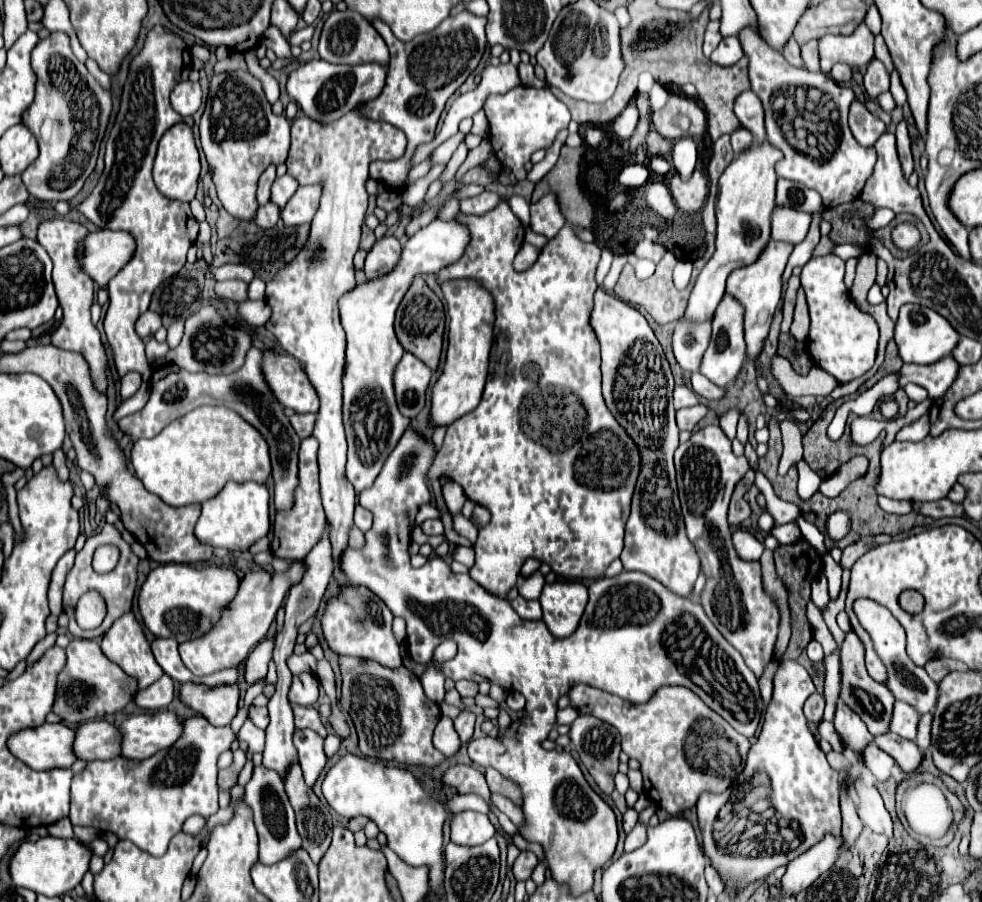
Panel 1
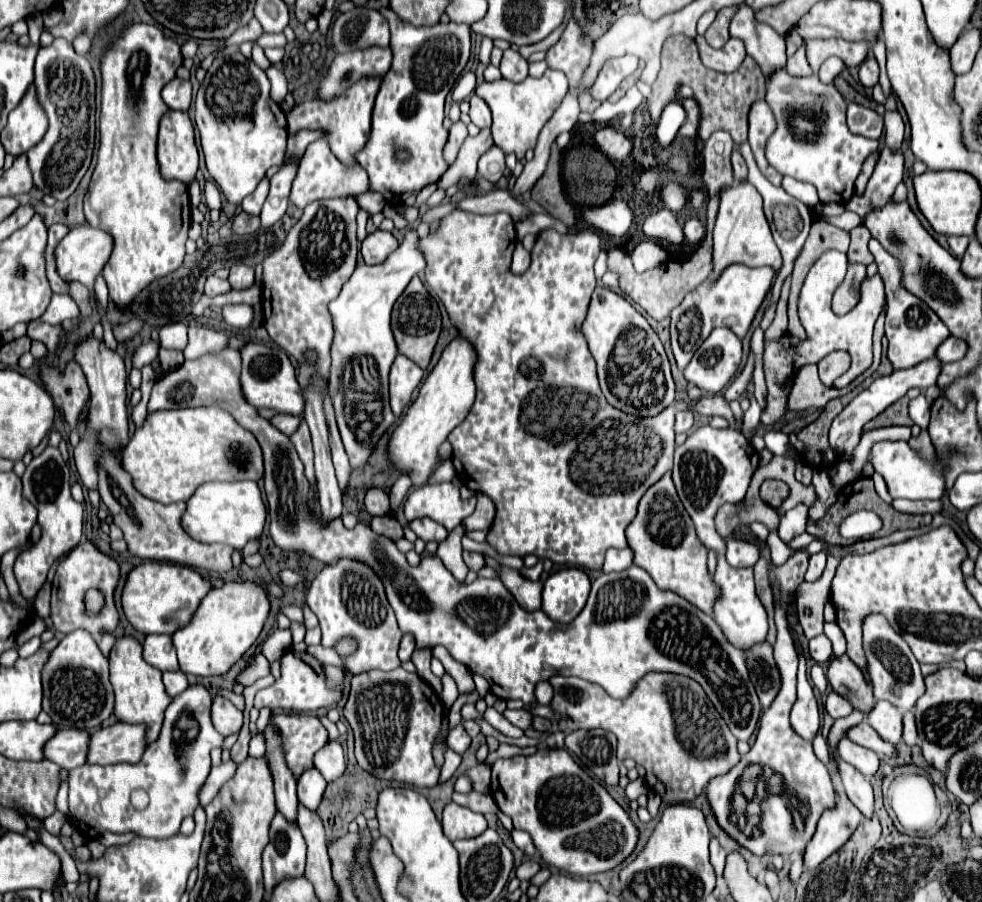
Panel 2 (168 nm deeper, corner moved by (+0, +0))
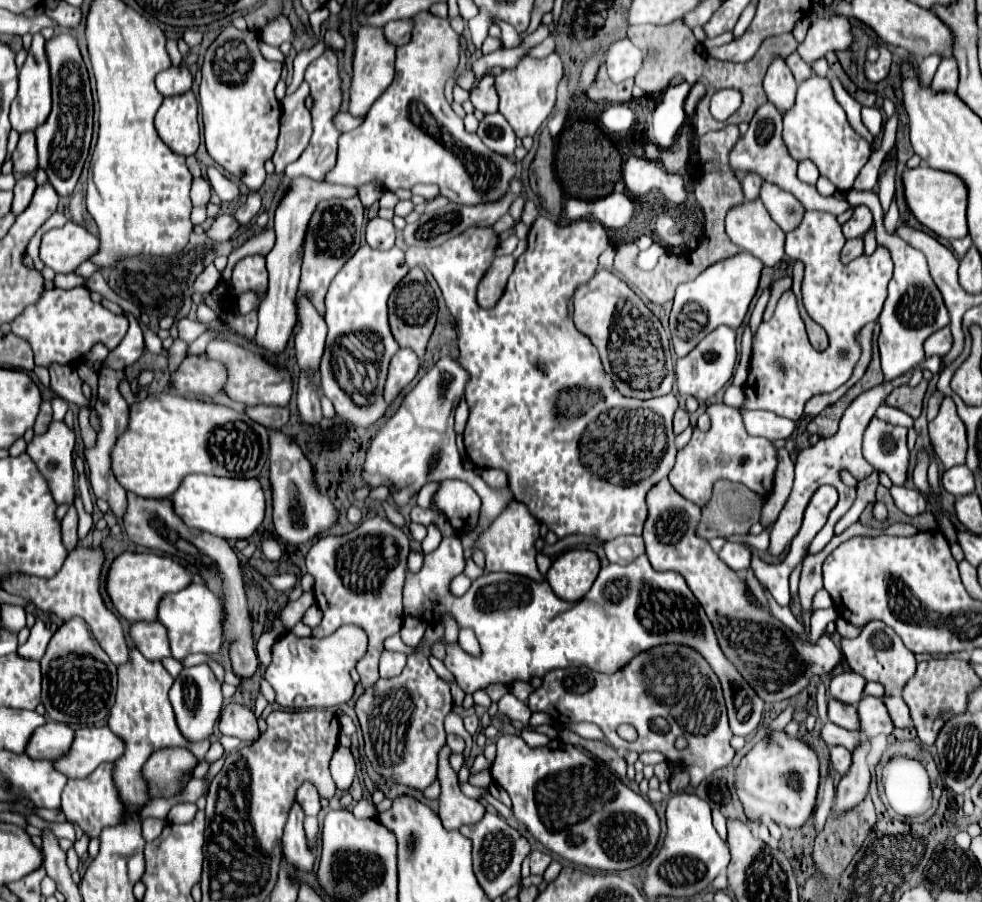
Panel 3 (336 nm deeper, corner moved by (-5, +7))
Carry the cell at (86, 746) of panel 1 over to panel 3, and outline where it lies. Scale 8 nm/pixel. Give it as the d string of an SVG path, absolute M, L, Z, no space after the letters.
M50 720L38 730L34 730L30 738L30 746L26 748L26 754L38 760L44 760L44 758L58 760L70 752L72 742L74 742L74 730L68 724L58 724Z

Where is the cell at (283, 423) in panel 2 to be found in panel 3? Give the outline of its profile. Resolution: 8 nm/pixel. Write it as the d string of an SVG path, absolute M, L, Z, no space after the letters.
M252 406L246 410L246 414L254 418L254 422L266 428L276 428L276 430L280 430L290 418L290 410L280 406Z

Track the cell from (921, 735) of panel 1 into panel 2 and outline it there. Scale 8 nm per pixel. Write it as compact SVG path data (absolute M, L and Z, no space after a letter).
M911 711L903 715L903 741L907 745L917 743L917 727L915 727L915 717L913 717Z

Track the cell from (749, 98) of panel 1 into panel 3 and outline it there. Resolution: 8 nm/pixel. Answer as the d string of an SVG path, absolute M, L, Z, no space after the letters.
M766 102L764 106L760 106L756 110L754 118L750 120L750 128L748 128L746 136L740 138L738 144L734 146L734 150L730 154L730 168L736 170L736 174L744 174L744 172L760 174L764 180L774 182L782 190L792 192L806 206L806 210L820 210L820 212L830 212L830 214L838 216L838 214L844 214L846 210L852 208L842 198L834 198L834 196L824 198L824 196L820 196L816 186L804 184L796 178L796 162L790 158L790 154L786 154L786 146L782 142L782 114L770 102Z

